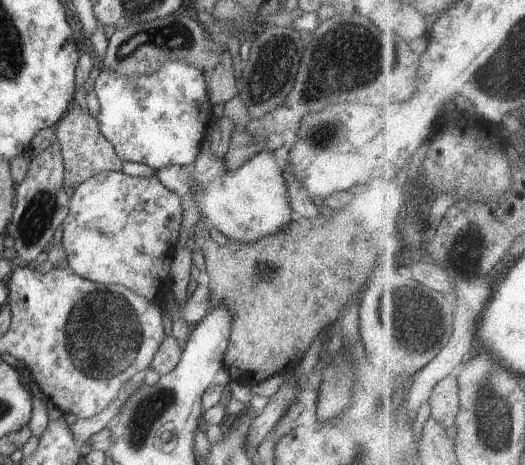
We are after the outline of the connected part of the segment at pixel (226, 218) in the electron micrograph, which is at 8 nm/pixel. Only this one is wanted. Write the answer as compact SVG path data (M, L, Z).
M265 148L239 169L227 170L223 159L201 149L191 166L194 198L207 224L226 238L246 244L276 234L291 222L290 196L278 162L275 151Z

